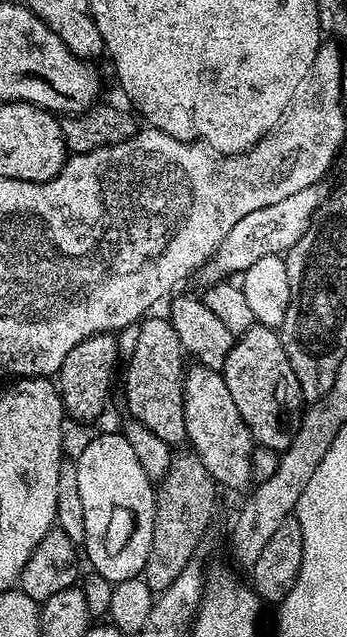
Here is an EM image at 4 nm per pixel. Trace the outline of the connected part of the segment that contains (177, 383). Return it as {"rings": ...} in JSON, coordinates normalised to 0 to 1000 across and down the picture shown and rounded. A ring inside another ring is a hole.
{"rings":[[[452,493],[429,495],[401,504],[389,516],[392,535],[380,540],[380,560],[369,565],[369,579],[357,584],[357,622],[369,626],[369,647],[389,664],[421,669],[467,694],[490,700],[530,697],[542,689],[536,669],[530,667],[530,586],[536,582],[536,554],[519,545],[519,532],[507,523],[507,510],[493,501],[470,502]]]}

